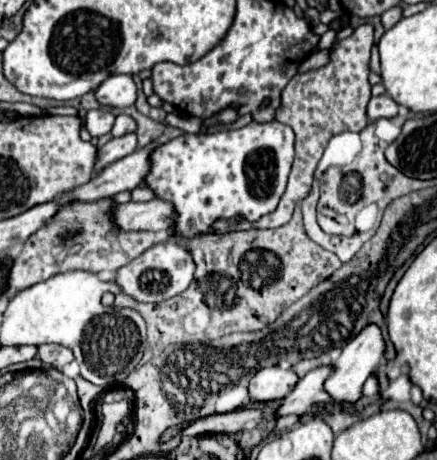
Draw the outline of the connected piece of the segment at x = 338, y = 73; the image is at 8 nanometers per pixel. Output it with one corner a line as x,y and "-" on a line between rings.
362,24
354,30
346,40
336,40
330,48
330,62
318,70
310,70
306,74
296,74
288,86
282,90
282,104
276,110
276,120
288,124
296,134
296,158
292,164
292,172
288,178
286,192
280,198
280,204
274,212
262,216
256,222
250,222
242,216
230,220
216,220
210,228
212,234
226,234
236,230
252,230
252,228
278,228
284,226
294,212
294,206
302,202
310,190
314,180
314,170
318,160
328,144
328,140
340,132
360,132
368,124
366,104
370,100
370,48
374,44
374,28
370,24

